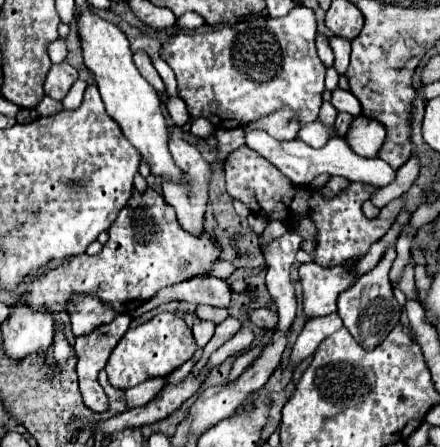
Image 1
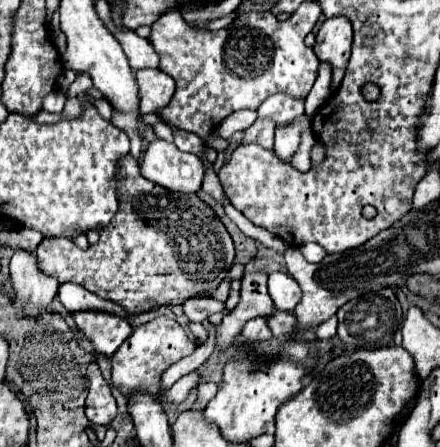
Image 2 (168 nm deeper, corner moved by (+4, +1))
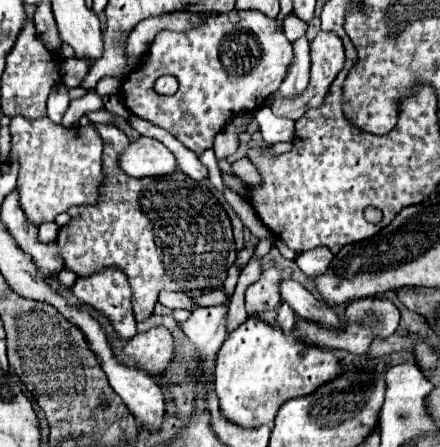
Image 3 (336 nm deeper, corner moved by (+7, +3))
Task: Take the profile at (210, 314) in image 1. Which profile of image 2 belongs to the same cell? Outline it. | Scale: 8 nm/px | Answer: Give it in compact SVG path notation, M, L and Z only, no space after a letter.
M188 299L188 303L184 303L184 313L192 323L202 323L222 311L224 311L224 303L216 299Z

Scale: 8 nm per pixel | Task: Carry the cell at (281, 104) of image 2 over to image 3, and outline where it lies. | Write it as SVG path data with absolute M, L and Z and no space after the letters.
M305 35L293 43L293 55L293 65L279 87L279 95L285 99L295 97L309 85L309 41Z

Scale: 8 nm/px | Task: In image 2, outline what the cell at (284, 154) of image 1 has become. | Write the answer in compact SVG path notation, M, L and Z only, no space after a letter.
M307 115L296 119L292 127L278 127L276 129L276 143L274 143L274 153L282 163L292 163L292 155L296 155L300 144L302 131L310 124L311 120Z

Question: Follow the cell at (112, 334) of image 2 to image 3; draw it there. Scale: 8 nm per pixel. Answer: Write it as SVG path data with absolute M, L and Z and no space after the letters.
M109 267L93 273L93 277L77 277L73 295L85 305L91 305L97 311L105 313L121 339L131 339L137 335L131 289L121 269Z

